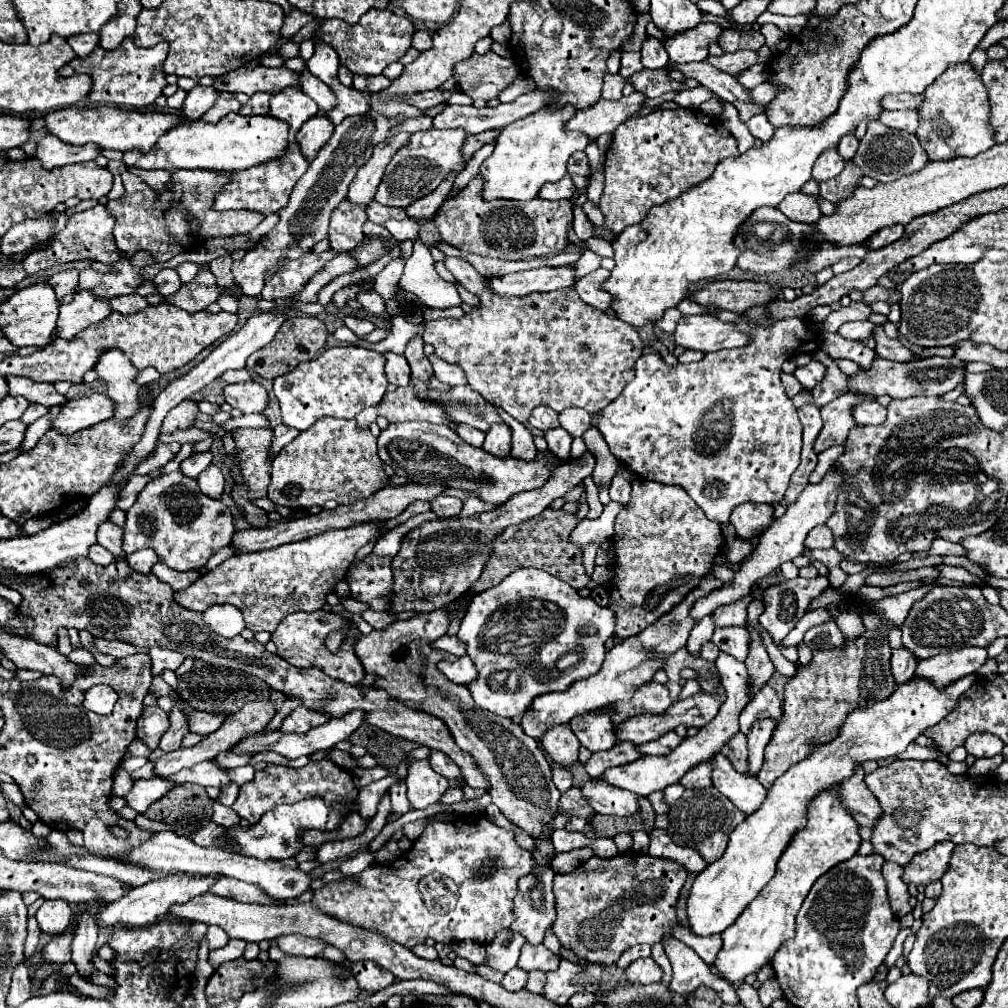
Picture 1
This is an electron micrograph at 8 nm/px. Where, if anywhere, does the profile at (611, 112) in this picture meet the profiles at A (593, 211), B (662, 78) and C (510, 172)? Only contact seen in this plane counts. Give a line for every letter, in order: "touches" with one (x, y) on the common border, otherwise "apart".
A: apart
B: touches (641, 92)
C: touches (576, 130)

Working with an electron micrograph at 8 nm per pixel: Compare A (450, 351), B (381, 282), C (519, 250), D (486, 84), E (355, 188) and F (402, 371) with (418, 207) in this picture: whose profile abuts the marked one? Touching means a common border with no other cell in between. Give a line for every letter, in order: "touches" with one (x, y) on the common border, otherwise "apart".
A: apart
B: apart
C: touches (439, 206)
D: apart
E: apart
F: apart

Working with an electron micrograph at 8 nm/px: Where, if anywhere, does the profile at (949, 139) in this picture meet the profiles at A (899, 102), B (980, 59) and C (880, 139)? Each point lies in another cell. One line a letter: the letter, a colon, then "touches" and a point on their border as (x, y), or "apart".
A: touches (922, 101)
B: touches (972, 68)
C: touches (922, 146)

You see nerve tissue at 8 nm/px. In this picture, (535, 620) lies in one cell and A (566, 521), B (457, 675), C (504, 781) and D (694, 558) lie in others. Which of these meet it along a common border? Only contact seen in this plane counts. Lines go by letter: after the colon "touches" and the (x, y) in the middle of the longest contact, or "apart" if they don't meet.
A: touches (534, 568)
B: touches (475, 669)
C: touches (485, 708)
D: touches (614, 618)

